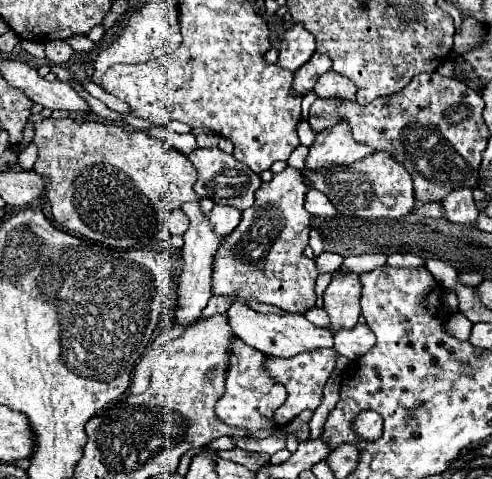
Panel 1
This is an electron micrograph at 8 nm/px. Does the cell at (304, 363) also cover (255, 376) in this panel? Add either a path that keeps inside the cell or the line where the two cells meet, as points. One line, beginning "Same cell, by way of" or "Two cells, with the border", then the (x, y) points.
Two cells, with the border (265, 355), (265, 360), (263, 361), (264, 370), (276, 382), (283, 384), (287, 390), (286, 401), (274, 412), (272, 418), (273, 423), (278, 428)

